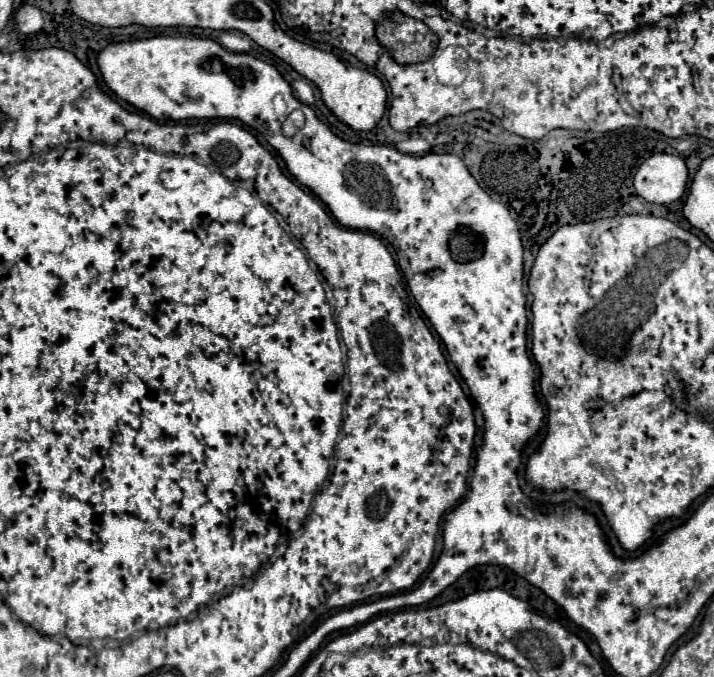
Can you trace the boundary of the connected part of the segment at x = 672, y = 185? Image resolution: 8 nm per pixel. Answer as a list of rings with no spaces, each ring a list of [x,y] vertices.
[[[651,155],[635,173],[637,193],[649,203],[673,203],[685,195],[689,179],[689,171],[685,159],[679,155]]]

